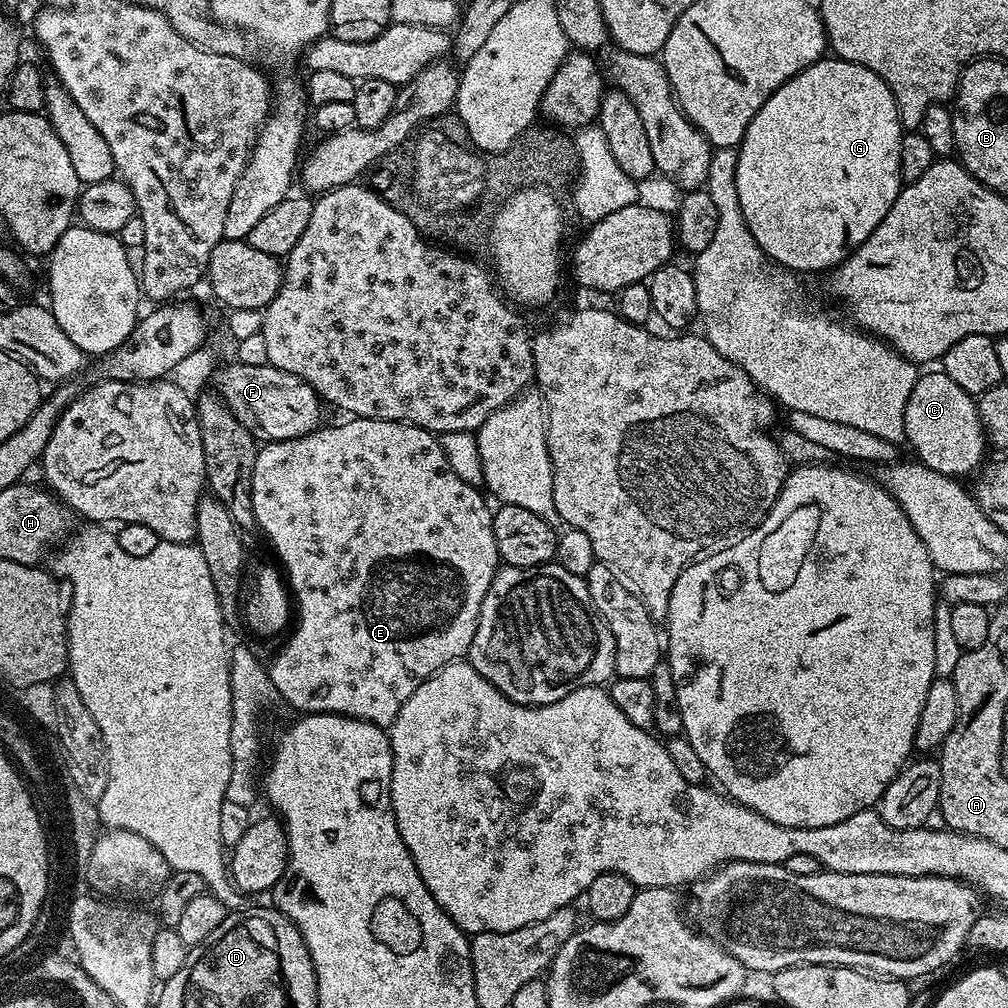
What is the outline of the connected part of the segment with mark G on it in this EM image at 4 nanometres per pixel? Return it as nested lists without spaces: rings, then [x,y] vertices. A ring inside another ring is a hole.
[[[821,58],[816,64],[810,65],[794,78],[787,80],[778,90],[774,90],[774,94],[770,94],[770,98],[766,98],[762,110],[758,110],[758,114],[754,114],[750,126],[746,126],[746,134],[738,145],[736,153],[738,158],[736,167],[738,206],[742,206],[746,226],[750,226],[750,234],[754,234],[754,242],[758,242],[758,246],[769,261],[779,264],[781,268],[786,268],[793,274],[824,271],[827,273],[829,270],[835,270],[843,260],[848,259],[853,250],[862,246],[862,242],[866,242],[866,238],[870,238],[870,234],[874,234],[874,230],[880,225],[882,218],[886,218],[890,206],[894,206],[902,187],[900,143],[905,129],[901,125],[898,106],[890,86],[886,86],[886,82],[882,82],[882,78],[878,78],[878,74],[874,74],[874,70],[866,70],[866,66],[858,66],[854,62],[839,58],[828,59]]]

